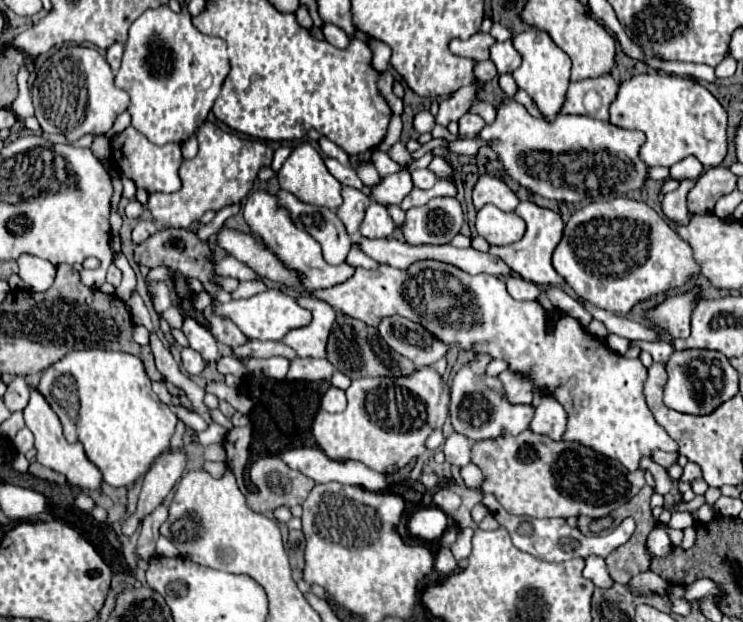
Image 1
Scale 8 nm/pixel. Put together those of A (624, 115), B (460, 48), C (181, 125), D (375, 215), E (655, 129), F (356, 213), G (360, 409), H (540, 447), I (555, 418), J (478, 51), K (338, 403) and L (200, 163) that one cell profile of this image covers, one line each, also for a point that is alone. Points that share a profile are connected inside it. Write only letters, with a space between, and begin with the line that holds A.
A E
B J
C
D
F
G
H
I
K
L

